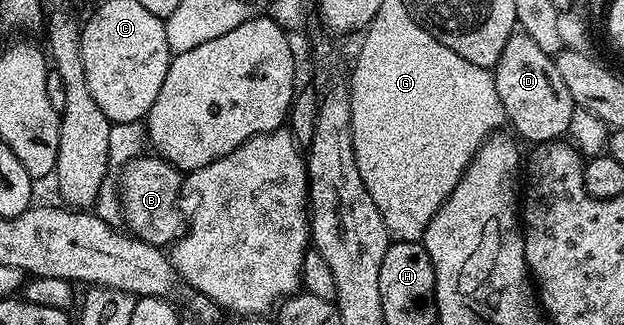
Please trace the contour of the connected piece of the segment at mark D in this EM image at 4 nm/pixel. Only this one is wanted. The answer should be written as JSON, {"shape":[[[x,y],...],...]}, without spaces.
{"shape":[[[520,32],[511,35],[491,73],[508,125],[513,125],[512,133],[518,139],[540,144],[558,141],[570,133],[575,109],[571,92],[567,92],[567,84],[559,76],[556,61],[531,36]]]}

